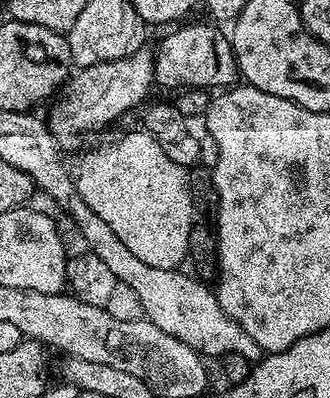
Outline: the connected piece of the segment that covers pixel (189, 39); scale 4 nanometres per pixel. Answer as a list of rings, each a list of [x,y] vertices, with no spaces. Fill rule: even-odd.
[[[185,22],[176,25],[160,43],[160,48],[155,48],[156,60],[155,82],[164,87],[175,89],[191,89],[202,87],[205,89],[227,89],[241,78],[240,70],[236,64],[236,54],[232,48],[231,38],[224,35],[211,22],[192,23]],[[185,26],[185,27],[184,27]]]

